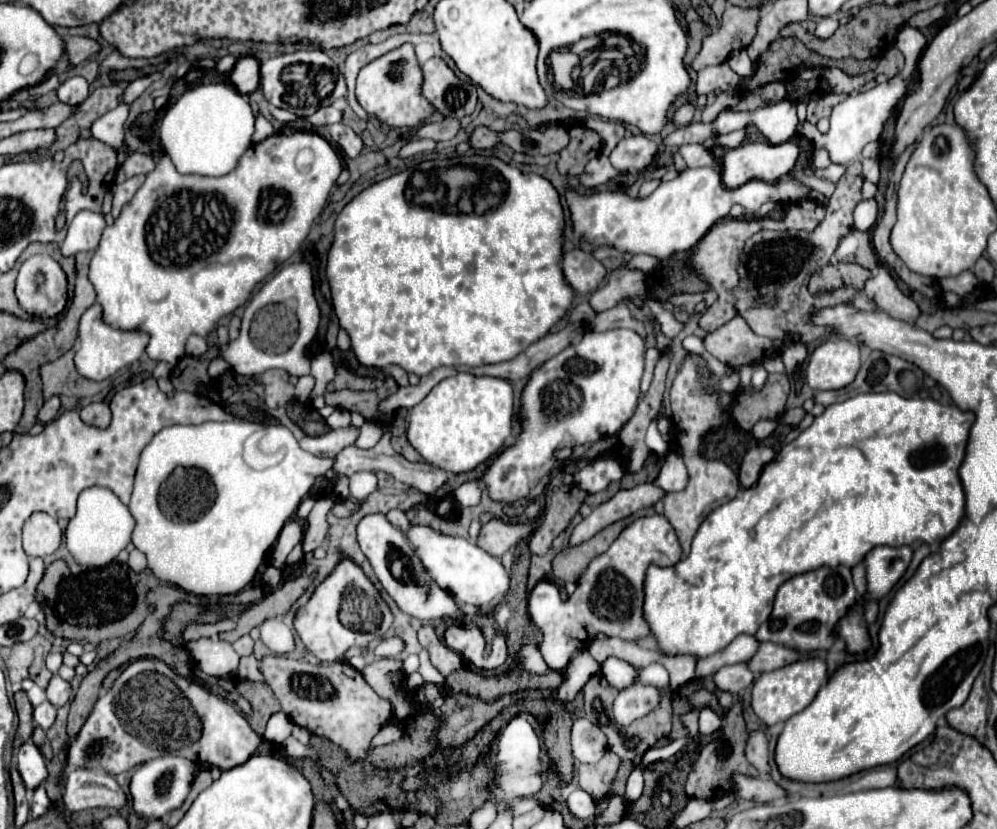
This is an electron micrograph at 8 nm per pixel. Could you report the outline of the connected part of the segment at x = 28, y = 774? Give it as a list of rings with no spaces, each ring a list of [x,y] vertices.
[[[29,740],[17,750],[17,769],[27,790],[35,790],[47,780],[45,758],[39,748]]]

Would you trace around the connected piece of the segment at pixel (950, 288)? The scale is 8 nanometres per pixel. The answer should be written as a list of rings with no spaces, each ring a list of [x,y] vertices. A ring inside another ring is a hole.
[[[965,270],[965,272],[961,272],[959,276],[953,276],[953,278],[947,276],[947,278],[939,280],[943,292],[955,292],[959,296],[967,296],[969,292],[973,292],[973,288],[977,286],[977,282],[979,280],[975,278],[975,274],[971,270]]]

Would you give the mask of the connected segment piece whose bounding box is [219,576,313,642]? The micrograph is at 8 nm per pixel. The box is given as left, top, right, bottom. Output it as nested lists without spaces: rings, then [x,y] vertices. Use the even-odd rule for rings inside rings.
[[[299,576],[295,580],[287,580],[281,588],[273,590],[261,602],[257,602],[249,610],[245,610],[237,620],[237,628],[231,632],[219,634],[219,638],[227,640],[227,642],[235,642],[243,634],[249,634],[249,630],[253,626],[259,626],[263,620],[283,616],[291,608],[291,604],[305,592],[305,588],[311,584],[311,580],[313,580],[313,576]]]

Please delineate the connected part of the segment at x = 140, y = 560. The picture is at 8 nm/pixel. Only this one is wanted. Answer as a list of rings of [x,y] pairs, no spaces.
[[[133,550],[133,552],[129,554],[127,566],[129,566],[133,572],[143,572],[143,570],[147,568],[147,558],[145,558],[139,550]]]

